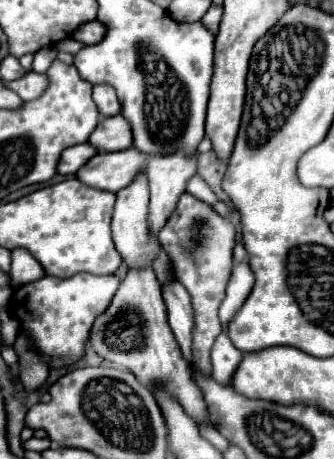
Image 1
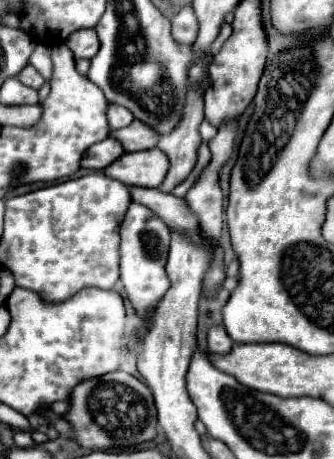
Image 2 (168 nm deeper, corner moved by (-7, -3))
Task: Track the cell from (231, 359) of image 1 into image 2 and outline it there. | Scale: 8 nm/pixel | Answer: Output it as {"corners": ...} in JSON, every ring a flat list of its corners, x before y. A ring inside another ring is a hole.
{"corners":[[211,327,209,329,209,335,207,335,207,347,211,353,217,353,217,355,227,355,233,347,233,341,231,337,227,335,225,327]]}

